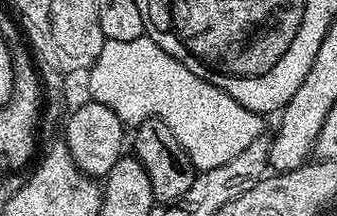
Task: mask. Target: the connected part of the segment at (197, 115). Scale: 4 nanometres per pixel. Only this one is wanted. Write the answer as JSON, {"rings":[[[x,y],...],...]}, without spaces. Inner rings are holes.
{"rings":[[[148,36],[140,39],[108,41],[100,51],[96,63],[88,70],[89,96],[112,107],[118,118],[130,127],[137,127],[149,117],[160,119],[184,147],[195,170],[212,169],[236,159],[256,138],[263,136],[263,114],[248,111],[232,95],[212,87],[200,75],[192,75],[184,63],[172,59]]]}

